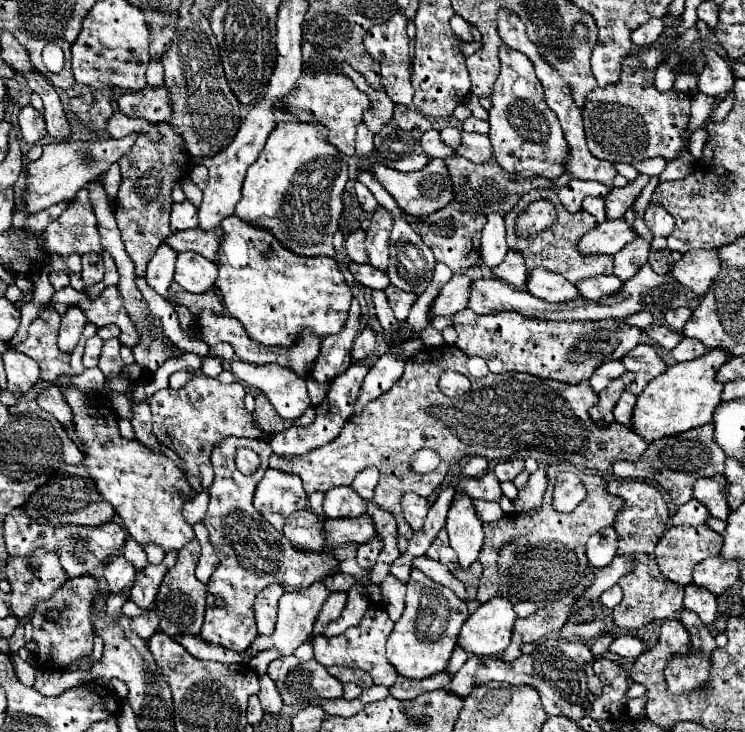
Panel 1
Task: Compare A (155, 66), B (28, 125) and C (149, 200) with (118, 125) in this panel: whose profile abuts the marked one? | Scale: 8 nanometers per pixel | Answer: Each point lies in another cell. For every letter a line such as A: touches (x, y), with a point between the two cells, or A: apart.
A: apart
B: apart
C: touches (150, 136)

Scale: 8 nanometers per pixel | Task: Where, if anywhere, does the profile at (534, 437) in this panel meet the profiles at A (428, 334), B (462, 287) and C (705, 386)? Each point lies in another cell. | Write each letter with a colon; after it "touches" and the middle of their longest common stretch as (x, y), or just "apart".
A: touches (434, 346)
B: apart
C: touches (639, 435)

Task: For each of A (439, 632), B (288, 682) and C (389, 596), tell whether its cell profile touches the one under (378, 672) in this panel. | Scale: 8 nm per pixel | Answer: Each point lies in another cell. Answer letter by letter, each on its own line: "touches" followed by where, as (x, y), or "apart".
A: touches (385, 650)
B: touches (320, 662)
C: touches (388, 614)

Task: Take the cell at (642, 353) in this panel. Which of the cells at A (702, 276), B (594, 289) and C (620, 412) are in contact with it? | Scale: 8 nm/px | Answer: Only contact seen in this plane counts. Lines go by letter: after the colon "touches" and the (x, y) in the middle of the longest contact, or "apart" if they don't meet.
A: apart
B: apart
C: touches (631, 392)

